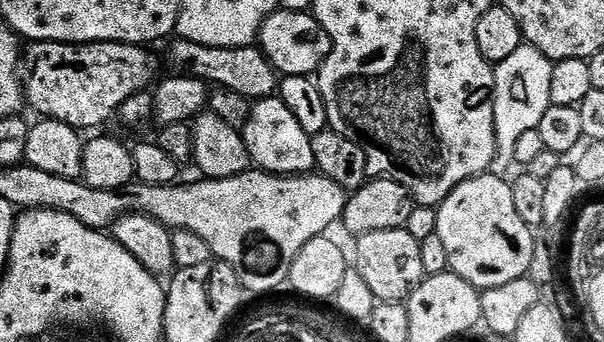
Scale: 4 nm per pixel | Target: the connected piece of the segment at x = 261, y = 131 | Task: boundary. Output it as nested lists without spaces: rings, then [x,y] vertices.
[[[272,97],[258,100],[252,106],[249,121],[241,130],[245,145],[251,154],[252,164],[258,170],[265,171],[268,175],[306,175],[315,171],[311,136],[305,133],[305,129],[301,129],[301,124],[297,121],[297,117],[293,117],[293,113],[289,113],[289,109],[283,104],[282,99]]]

